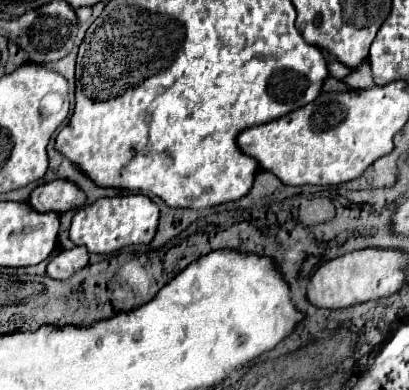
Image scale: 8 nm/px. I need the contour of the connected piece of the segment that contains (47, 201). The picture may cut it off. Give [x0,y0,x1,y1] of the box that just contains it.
[29,180,85,212]

